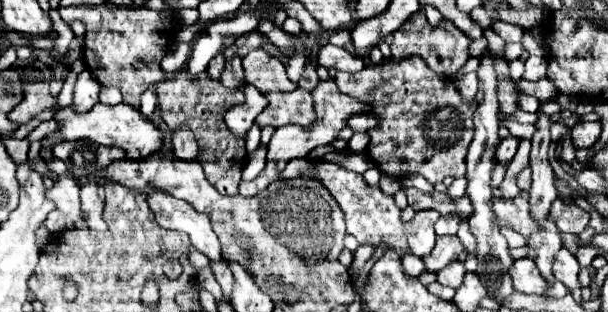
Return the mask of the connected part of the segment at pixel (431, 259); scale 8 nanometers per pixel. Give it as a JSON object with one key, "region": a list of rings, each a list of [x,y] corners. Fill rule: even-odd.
{"region":[[[457,235],[455,237],[437,237],[435,249],[427,257],[423,257],[423,263],[427,265],[427,271],[437,273],[439,269],[443,269],[451,261],[455,261],[457,255],[463,251],[465,251],[465,247],[461,245]]]}

